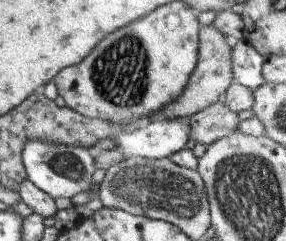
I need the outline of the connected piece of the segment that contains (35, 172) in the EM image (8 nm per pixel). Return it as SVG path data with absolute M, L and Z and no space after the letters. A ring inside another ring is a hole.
M31 139L21 151L21 161L29 181L53 199L64 197L72 199L83 191L93 189L93 173L96 171L96 155L82 146L47 143L41 139Z

